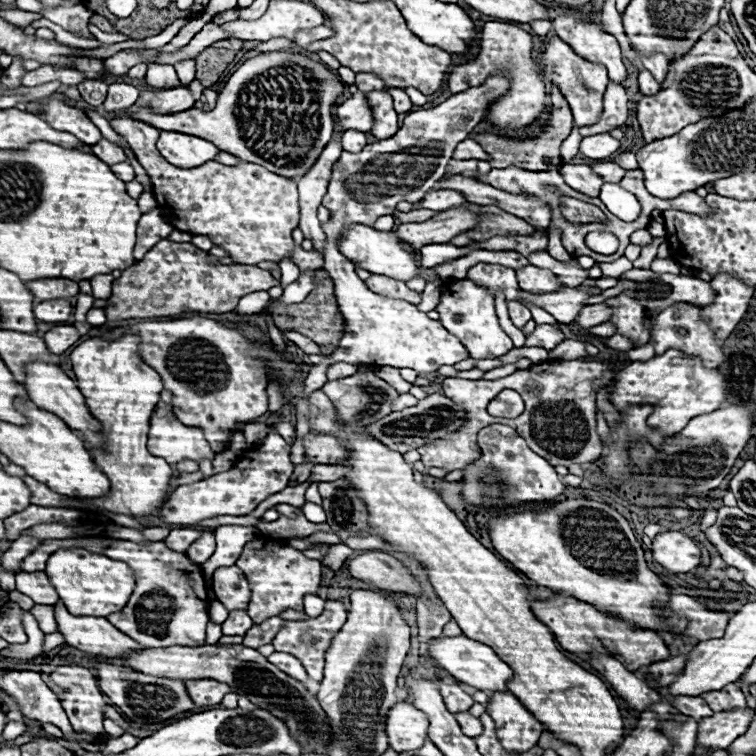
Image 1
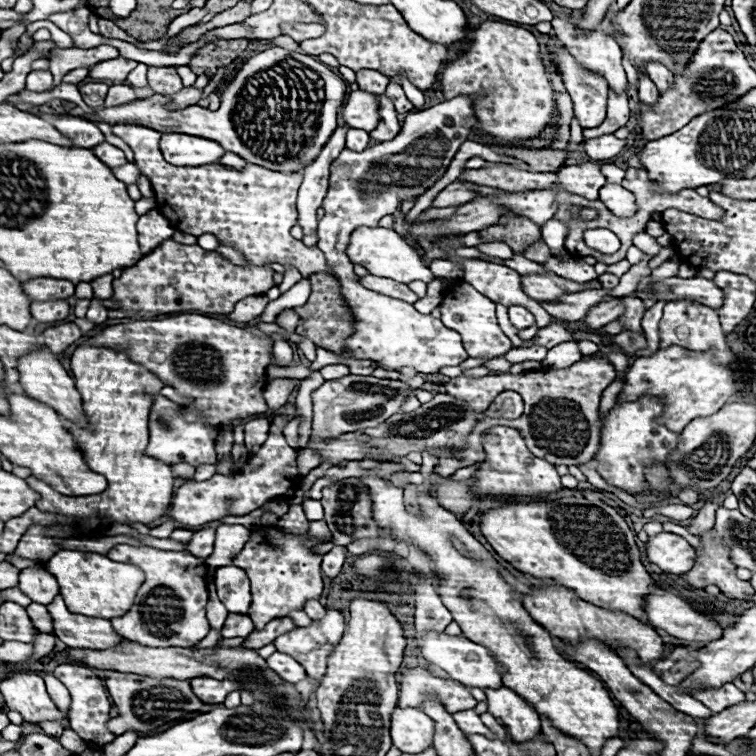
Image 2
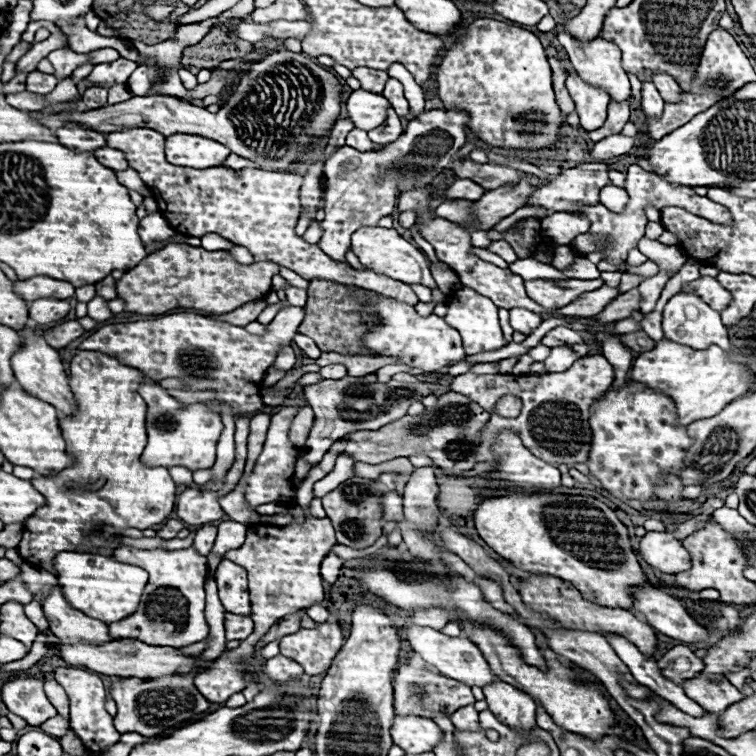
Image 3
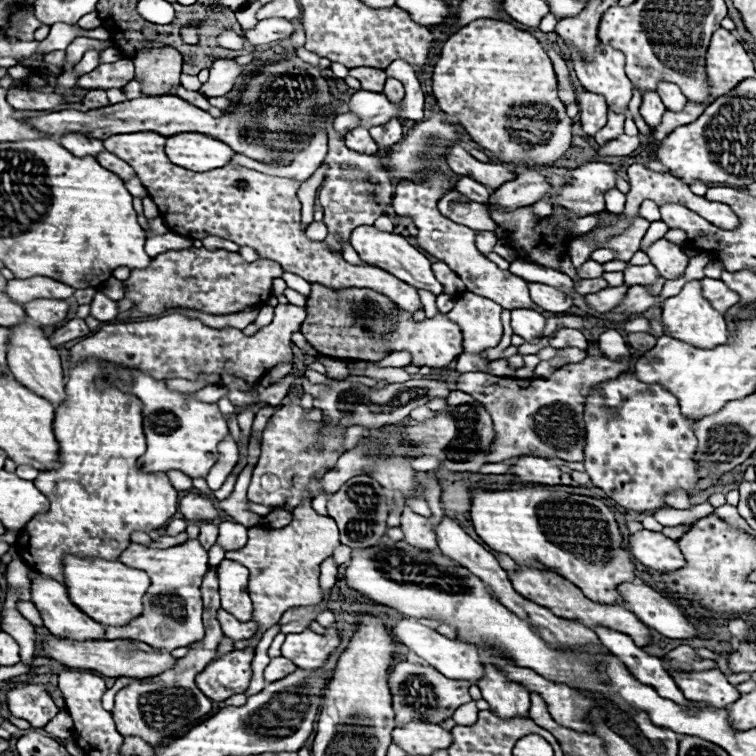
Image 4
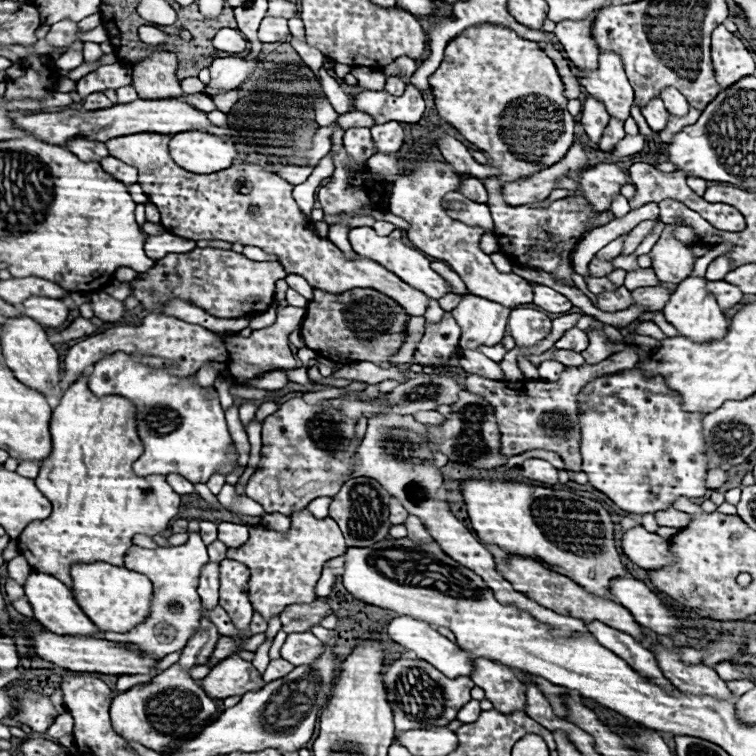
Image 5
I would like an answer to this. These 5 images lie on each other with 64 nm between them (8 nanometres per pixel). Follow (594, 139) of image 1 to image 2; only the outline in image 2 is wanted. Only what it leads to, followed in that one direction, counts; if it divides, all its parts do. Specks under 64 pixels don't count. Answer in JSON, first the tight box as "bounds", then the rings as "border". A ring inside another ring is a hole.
{"bounds":[584,134,626,160],"border":[[[604,134],[600,138],[584,140],[584,152],[592,160],[608,160],[608,158],[614,158],[616,154],[622,152],[624,146],[626,146],[626,140],[620,140],[614,134]]]}

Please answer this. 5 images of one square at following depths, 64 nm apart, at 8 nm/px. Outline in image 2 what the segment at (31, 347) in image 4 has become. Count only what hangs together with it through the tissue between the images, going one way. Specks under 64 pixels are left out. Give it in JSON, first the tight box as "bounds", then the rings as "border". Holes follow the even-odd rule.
{"bounds":[18,346,88,426],"border":[[[46,346],[38,352],[22,356],[18,360],[18,372],[20,372],[20,386],[30,398],[36,398],[38,402],[44,402],[46,406],[52,406],[62,418],[70,420],[76,426],[88,426],[86,414],[82,410],[82,398],[74,386],[74,380],[62,368],[62,364],[58,362],[58,356],[52,354]]]}

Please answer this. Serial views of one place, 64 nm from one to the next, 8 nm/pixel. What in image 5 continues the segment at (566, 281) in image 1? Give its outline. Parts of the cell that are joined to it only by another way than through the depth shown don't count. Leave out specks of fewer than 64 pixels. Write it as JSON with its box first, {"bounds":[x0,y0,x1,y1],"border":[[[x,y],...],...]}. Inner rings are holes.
{"bounds":[588,260,612,278],"border":[[[592,260],[590,264],[588,264],[588,274],[590,276],[598,276],[598,278],[602,278],[602,276],[606,276],[606,274],[610,274],[612,272],[612,262],[602,262],[602,260]]]}

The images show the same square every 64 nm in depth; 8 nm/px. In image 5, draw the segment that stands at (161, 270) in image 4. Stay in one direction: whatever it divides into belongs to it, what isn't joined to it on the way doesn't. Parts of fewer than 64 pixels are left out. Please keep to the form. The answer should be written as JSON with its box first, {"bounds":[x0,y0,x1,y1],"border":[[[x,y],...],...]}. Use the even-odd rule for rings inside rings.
{"bounds":[130,248,286,318],"border":[[[194,248],[184,254],[168,254],[156,260],[152,270],[130,282],[132,296],[144,310],[160,310],[170,300],[184,300],[218,318],[238,318],[264,312],[274,300],[274,284],[286,272],[280,262],[254,262],[232,250]]]}

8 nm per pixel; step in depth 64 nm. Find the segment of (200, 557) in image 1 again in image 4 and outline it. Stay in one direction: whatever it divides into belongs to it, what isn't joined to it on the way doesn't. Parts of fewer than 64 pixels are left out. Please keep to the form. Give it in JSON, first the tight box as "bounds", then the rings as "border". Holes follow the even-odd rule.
{"bounds":[198,522,218,550],"border":[[[204,522],[200,526],[200,536],[198,536],[200,544],[204,546],[204,550],[210,550],[216,544],[216,538],[218,538],[218,526],[214,526],[210,522]]]}

